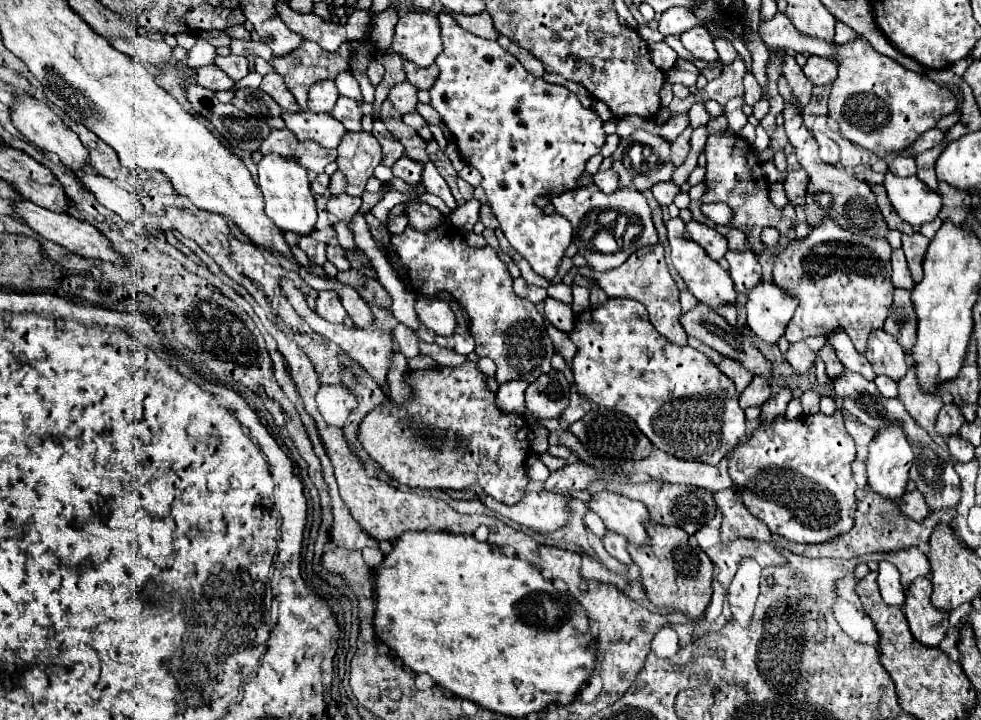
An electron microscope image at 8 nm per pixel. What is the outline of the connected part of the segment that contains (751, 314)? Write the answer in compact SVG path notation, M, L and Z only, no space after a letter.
M760 282L760 288L756 288L756 292L752 292L752 296L748 296L748 304L746 304L746 310L748 310L748 328L758 336L762 338L764 342L768 344L778 344L778 340L784 336L786 332L786 326L788 322L792 320L794 316L794 310L796 310L796 298L794 296L788 296L784 290L776 288L774 282Z

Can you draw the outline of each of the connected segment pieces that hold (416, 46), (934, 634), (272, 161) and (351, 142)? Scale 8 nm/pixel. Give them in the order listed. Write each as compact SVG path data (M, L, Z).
M410 10L400 16L390 48L414 64L434 64L442 52L438 14L430 10Z
M916 578L906 592L906 604L902 610L910 624L912 636L920 644L936 648L944 640L950 624L948 624L948 612L932 608L930 596L932 596L932 582L928 578Z
M266 154L258 164L258 186L264 194L264 212L266 216L282 230L296 232L300 236L308 236L316 224L316 200L310 190L310 180L306 168L294 160L284 158L280 154Z
M346 132L338 146L336 164L348 180L346 194L362 196L374 168L382 164L382 146L370 132Z

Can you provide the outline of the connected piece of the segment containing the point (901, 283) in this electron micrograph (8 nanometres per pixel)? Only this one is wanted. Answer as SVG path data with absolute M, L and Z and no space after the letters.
M894 250L892 252L892 284L896 288L904 288L908 292L914 290L914 282L910 278L908 266L906 266L906 258L902 250Z

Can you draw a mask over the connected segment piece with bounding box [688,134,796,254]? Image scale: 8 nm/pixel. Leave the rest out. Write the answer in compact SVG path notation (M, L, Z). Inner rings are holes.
M712 134L708 136L706 148L704 148L708 166L706 166L706 192L700 200L690 202L688 210L692 212L696 222L704 222L708 226L712 226L716 232L720 234L728 234L730 228L740 228L750 242L750 248L754 254L760 254L766 250L766 244L760 240L760 232L766 226L776 228L782 236L788 236L790 230L794 230L796 226L796 210L792 204L786 204L782 210L778 210L770 198L768 198L768 190L770 184L762 172L762 164L758 160L758 154L752 150L752 146L740 136L740 134ZM706 202L722 202L728 204L734 210L734 218L730 220L728 226L718 226L714 224L710 218L706 218L700 212L700 204Z

